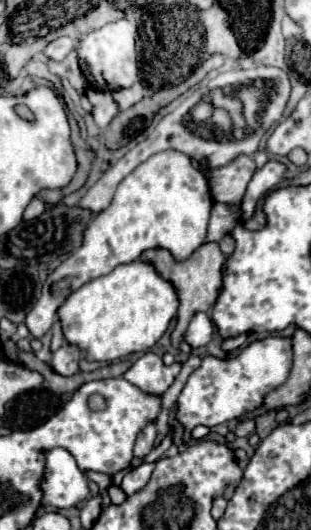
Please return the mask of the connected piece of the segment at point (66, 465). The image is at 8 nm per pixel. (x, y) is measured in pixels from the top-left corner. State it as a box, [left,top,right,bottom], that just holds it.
[41,449,87,509]

